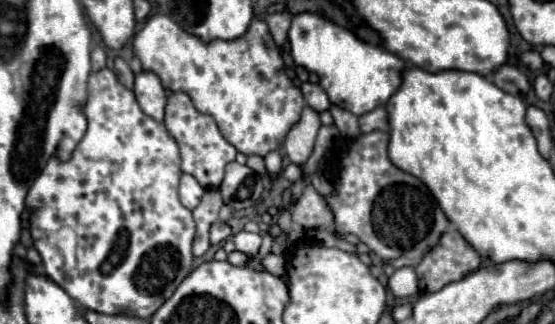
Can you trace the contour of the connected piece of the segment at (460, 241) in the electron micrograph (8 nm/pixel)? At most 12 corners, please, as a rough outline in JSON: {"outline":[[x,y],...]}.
{"outline":[[443,233],[415,267],[423,293],[461,281],[481,255],[459,235]]}

